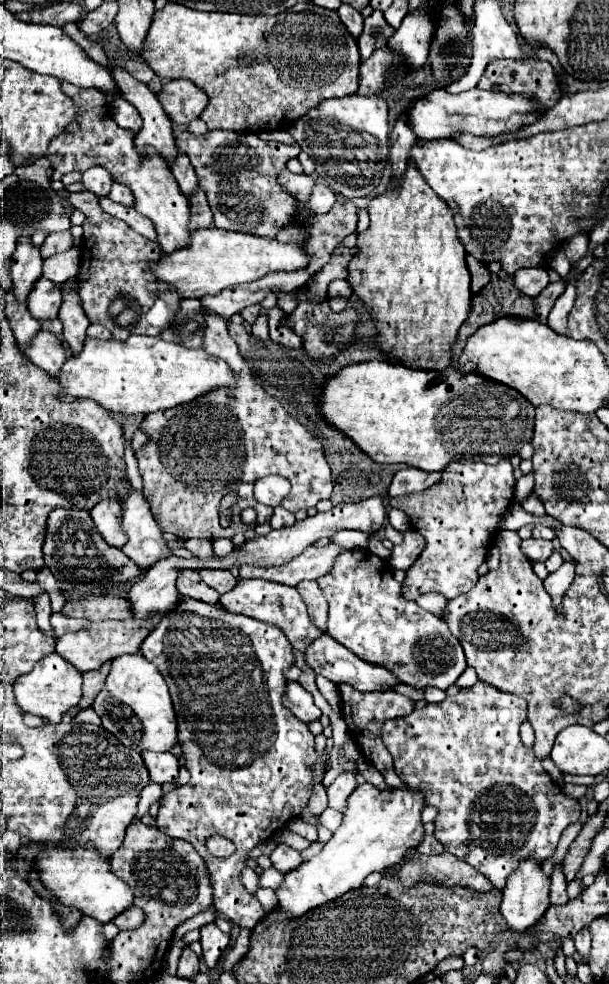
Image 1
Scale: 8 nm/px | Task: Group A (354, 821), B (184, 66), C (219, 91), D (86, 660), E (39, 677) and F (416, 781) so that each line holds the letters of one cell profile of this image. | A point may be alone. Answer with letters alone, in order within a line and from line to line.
A
B C
D
E
F

